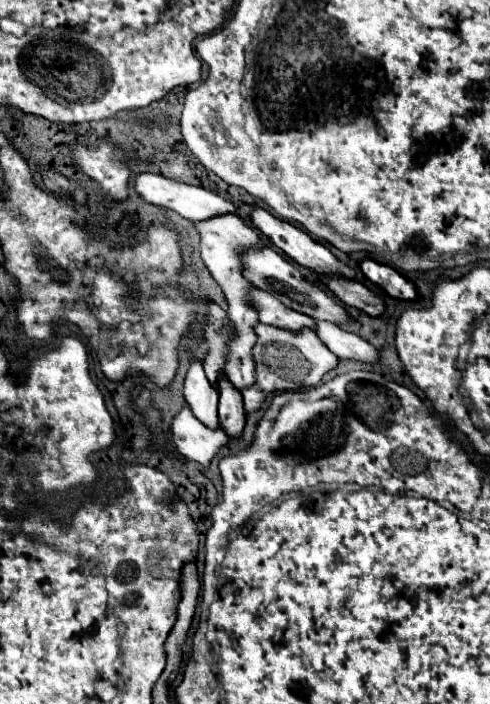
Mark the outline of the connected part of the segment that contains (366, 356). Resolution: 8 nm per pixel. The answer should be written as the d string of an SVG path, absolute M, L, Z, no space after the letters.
M317 322L317 336L339 358L351 358L365 364L379 362L379 352L369 342L365 342L357 334L341 330L331 322Z

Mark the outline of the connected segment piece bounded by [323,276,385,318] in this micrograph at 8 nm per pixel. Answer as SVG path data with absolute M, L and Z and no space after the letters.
M325 276L323 282L329 286L329 290L347 306L359 308L365 314L379 318L385 312L385 302L375 292L371 292L367 286L355 280L345 280L339 276Z

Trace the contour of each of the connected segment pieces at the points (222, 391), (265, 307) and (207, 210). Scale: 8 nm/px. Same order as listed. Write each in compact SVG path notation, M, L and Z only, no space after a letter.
M225 378L219 386L219 426L225 426L225 434L229 438L241 436L245 428L245 410L241 394Z
M253 290L253 308L257 310L263 324L285 328L289 332L301 332L305 328L313 330L313 318L287 308L285 304L281 304L281 300L269 296L269 292Z
M151 172L139 174L137 180L135 180L135 190L149 204L155 204L155 206L163 206L167 210L173 210L173 212L177 212L183 218L193 220L193 222L209 220L209 218L221 216L221 214L237 214L237 208L231 202L227 202L221 196L217 196L215 192L209 192L209 190L199 188L199 186L189 186L189 184L183 184L183 182L177 182L177 180L169 180L169 178L161 176L161 174L151 174Z

